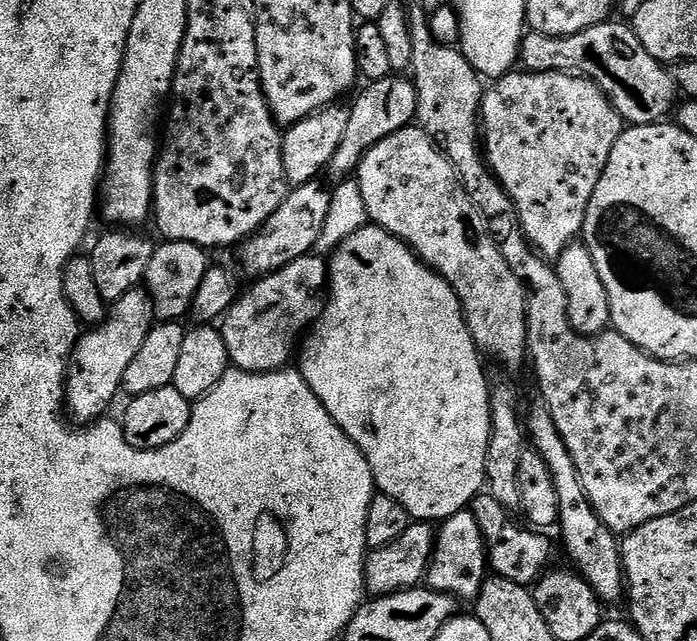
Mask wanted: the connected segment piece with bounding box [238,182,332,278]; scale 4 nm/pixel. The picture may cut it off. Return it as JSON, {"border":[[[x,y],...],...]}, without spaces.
{"border":[[[320,182],[301,184],[293,187],[285,195],[283,202],[270,214],[264,227],[249,236],[239,245],[240,268],[239,271],[251,278],[269,276],[277,272],[282,266],[294,262],[298,258],[309,255],[318,242],[318,234],[322,234],[322,225],[326,222],[326,214],[330,214],[331,191],[323,188]]]}

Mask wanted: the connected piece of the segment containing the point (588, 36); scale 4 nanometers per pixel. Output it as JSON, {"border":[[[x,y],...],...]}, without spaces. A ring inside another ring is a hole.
{"border":[[[612,23],[595,24],[573,36],[547,36],[529,31],[520,43],[519,63],[530,72],[571,72],[577,76],[584,76],[602,89],[616,113],[629,125],[659,124],[667,117],[664,115],[668,111],[669,115],[678,104],[678,89],[671,73],[659,60],[646,54],[646,48],[642,46],[642,42],[638,42],[636,32],[631,26],[627,23]]]}

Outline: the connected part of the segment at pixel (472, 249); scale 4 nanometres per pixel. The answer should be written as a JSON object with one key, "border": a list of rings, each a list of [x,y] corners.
{"border":[[[418,126],[382,138],[354,173],[368,219],[391,236],[403,240],[432,271],[439,274],[460,299],[476,347],[485,357],[496,356],[508,368],[520,368],[528,356],[528,327],[524,287],[502,258],[500,245],[476,225],[478,213],[464,193],[456,168]]]}

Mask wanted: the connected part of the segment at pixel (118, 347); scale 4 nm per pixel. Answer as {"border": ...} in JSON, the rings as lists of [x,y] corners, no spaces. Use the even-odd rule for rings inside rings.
{"border":[[[143,287],[132,288],[122,299],[115,301],[107,313],[106,319],[87,329],[88,333],[81,335],[77,339],[71,355],[70,363],[66,369],[64,377],[64,403],[66,412],[77,425],[87,426],[95,424],[97,420],[105,415],[104,412],[112,404],[112,399],[116,395],[121,395],[122,385],[124,383],[124,371],[126,366],[130,366],[131,359],[146,342],[150,331],[150,305],[148,303],[148,294]]]}

